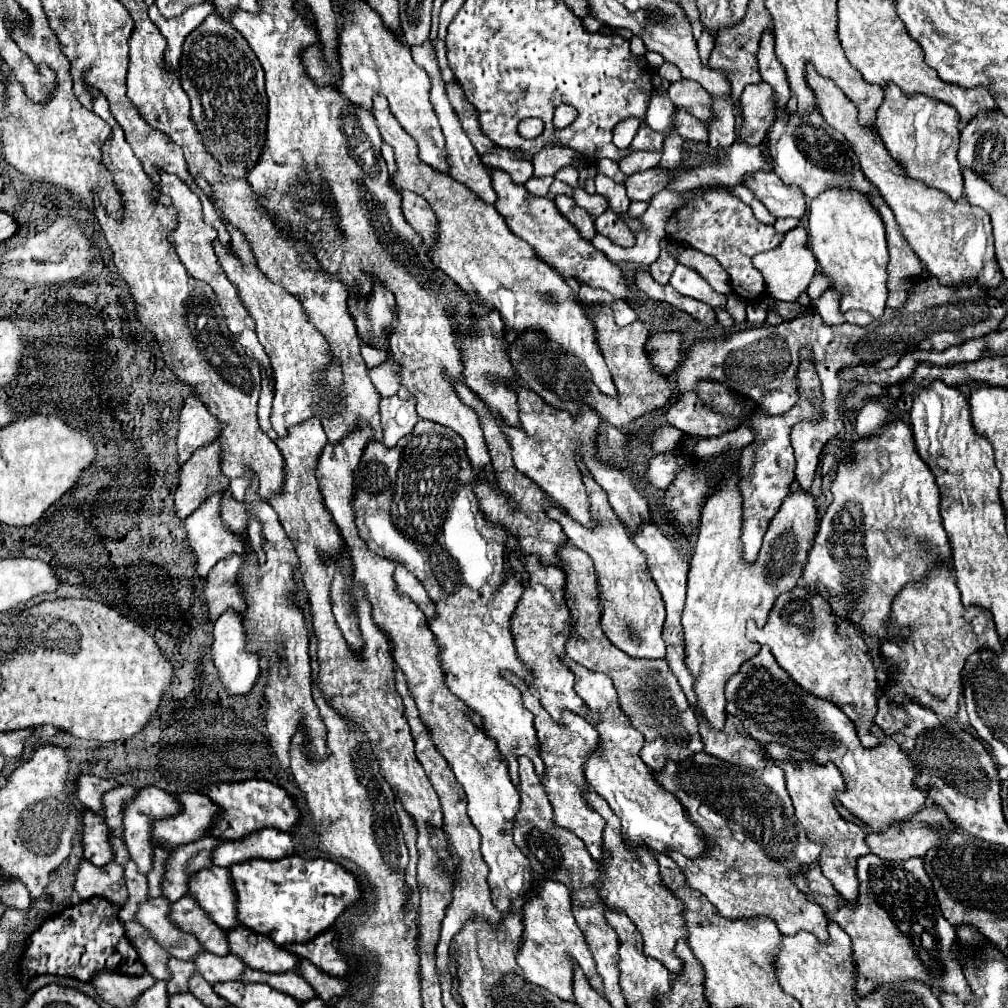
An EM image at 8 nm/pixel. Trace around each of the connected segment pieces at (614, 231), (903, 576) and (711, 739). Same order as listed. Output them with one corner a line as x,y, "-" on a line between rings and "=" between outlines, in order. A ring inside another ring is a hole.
605,211
601,217
597,217
595,227
597,227
597,233
605,235
607,239
611,239
619,247
633,247
635,245
633,231
613,211
=
891,421
875,435
861,437
851,445
847,457
837,465
837,477
831,485
833,503
819,523
815,545
809,551
809,561
803,571
803,581
809,591
823,585
829,593
829,603
835,615
861,615
859,627
869,635
881,635
887,627
891,603
899,589
909,581
919,581
937,561
951,565
951,547
939,515
939,487
927,463
915,451
911,425
=
727,715
723,731
713,731
705,721
699,719
699,735
705,745
705,753
713,757
751,769
763,769
767,765
763,745
751,739
743,731
739,719
733,715

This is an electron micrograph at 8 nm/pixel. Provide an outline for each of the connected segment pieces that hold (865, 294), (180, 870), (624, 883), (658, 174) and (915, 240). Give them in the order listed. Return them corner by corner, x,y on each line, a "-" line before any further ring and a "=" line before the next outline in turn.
831,187
817,195
809,205
809,235
811,249
821,271
833,281
833,289
841,291
839,310
861,309
875,319
885,311
887,299
887,239
879,211
871,207
871,199
859,191
=
203,837
195,843
177,847
171,853
171,859
167,859
167,871
163,873
163,897
175,903
187,895
187,877
205,867
211,867
211,851
219,843
223,841
217,837
=
589,787
583,789
585,803
605,819
603,829
603,859
601,859
601,885
599,893
603,901
613,909
619,909
629,915
639,933
643,935
645,955
659,959
673,975
681,971
681,961
675,957
677,939
687,939
687,929
683,921
683,903
661,883
659,867
651,851
635,851
629,849
621,837
621,823
617,815
613,815
611,807
595,795
=
657,167
641,171
641,173
635,173
635,175
627,177
627,183
625,183
627,197
631,201
649,201
651,195
659,193
661,189
665,189
667,181
669,181
669,173
661,171
=
811,65
805,67
805,81
807,85
811,85
811,91
815,93
817,109
823,115
823,119
835,131
843,133
845,139
851,143
851,149
855,149
863,173
871,183
875,183
881,197
891,207
903,237
917,253
925,269
943,285
961,285
965,281
975,279
981,287
997,287
1003,279
1003,273
999,271
995,259
989,215
983,209
971,207
965,197
959,201
951,201
947,193
911,179
903,171
903,167
899,167
899,163
895,163
895,159
887,155
887,149
883,147
879,133
857,123
857,107
851,103
851,99
847,99
847,95
841,89
837,89
837,85
831,79
817,75
817,71

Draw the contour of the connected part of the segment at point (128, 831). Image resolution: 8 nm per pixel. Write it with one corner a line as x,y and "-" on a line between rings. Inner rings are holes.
143,787
135,793
133,801
127,801
127,807
123,807
123,839
125,847
129,851
129,857
137,863
139,871
143,875
151,869
151,859
153,859
153,845
151,845
151,827
157,819
163,819
165,815
175,815
179,811
179,803
165,793
159,787

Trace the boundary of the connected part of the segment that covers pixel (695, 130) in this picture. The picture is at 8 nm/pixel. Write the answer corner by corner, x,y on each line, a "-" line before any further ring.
675,107
675,115
673,115
673,127
687,141
707,143
707,139
709,139
707,125
703,125
699,119
695,119
689,111
677,109
677,107

